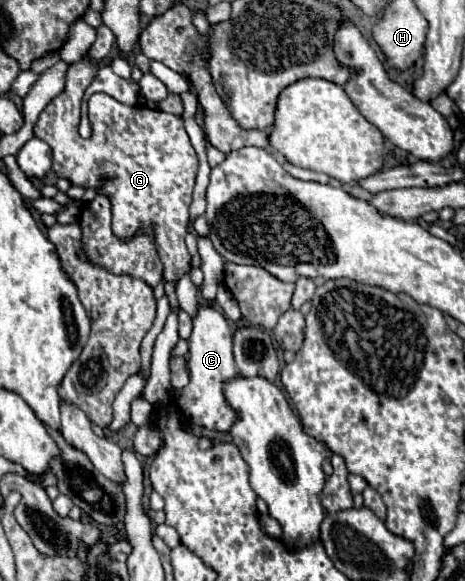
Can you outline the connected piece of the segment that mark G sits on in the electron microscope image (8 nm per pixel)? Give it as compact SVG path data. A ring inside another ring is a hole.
M83 56L79 62L69 66L65 92L45 108L39 122L35 124L35 136L51 146L51 170L59 178L63 176L71 186L81 186L85 190L97 188L99 194L109 196L113 212L113 234L119 240L129 240L137 234L153 236L157 256L163 264L165 296L169 298L171 314L167 316L165 328L155 340L151 378L143 390L143 398L151 406L161 408L175 396L169 372L171 350L179 340L179 302L175 296L175 286L191 270L191 257L185 246L185 236L199 160L189 142L183 120L179 116L157 112L145 106L123 106L123 116L91 116L93 136L83 140L77 132L81 118L81 100L97 70L99 64L93 64L89 56Z

